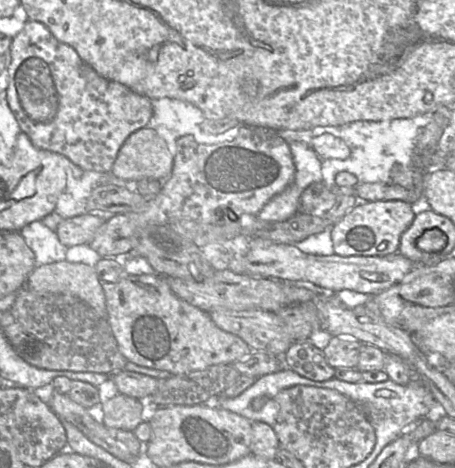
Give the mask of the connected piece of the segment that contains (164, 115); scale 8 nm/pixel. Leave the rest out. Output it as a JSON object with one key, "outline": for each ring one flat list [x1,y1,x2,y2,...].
{"outline":[[173,98,151,99,153,115,147,127,153,128,175,155,176,141,185,135,194,135,194,129,205,119,205,114,195,105]]}

